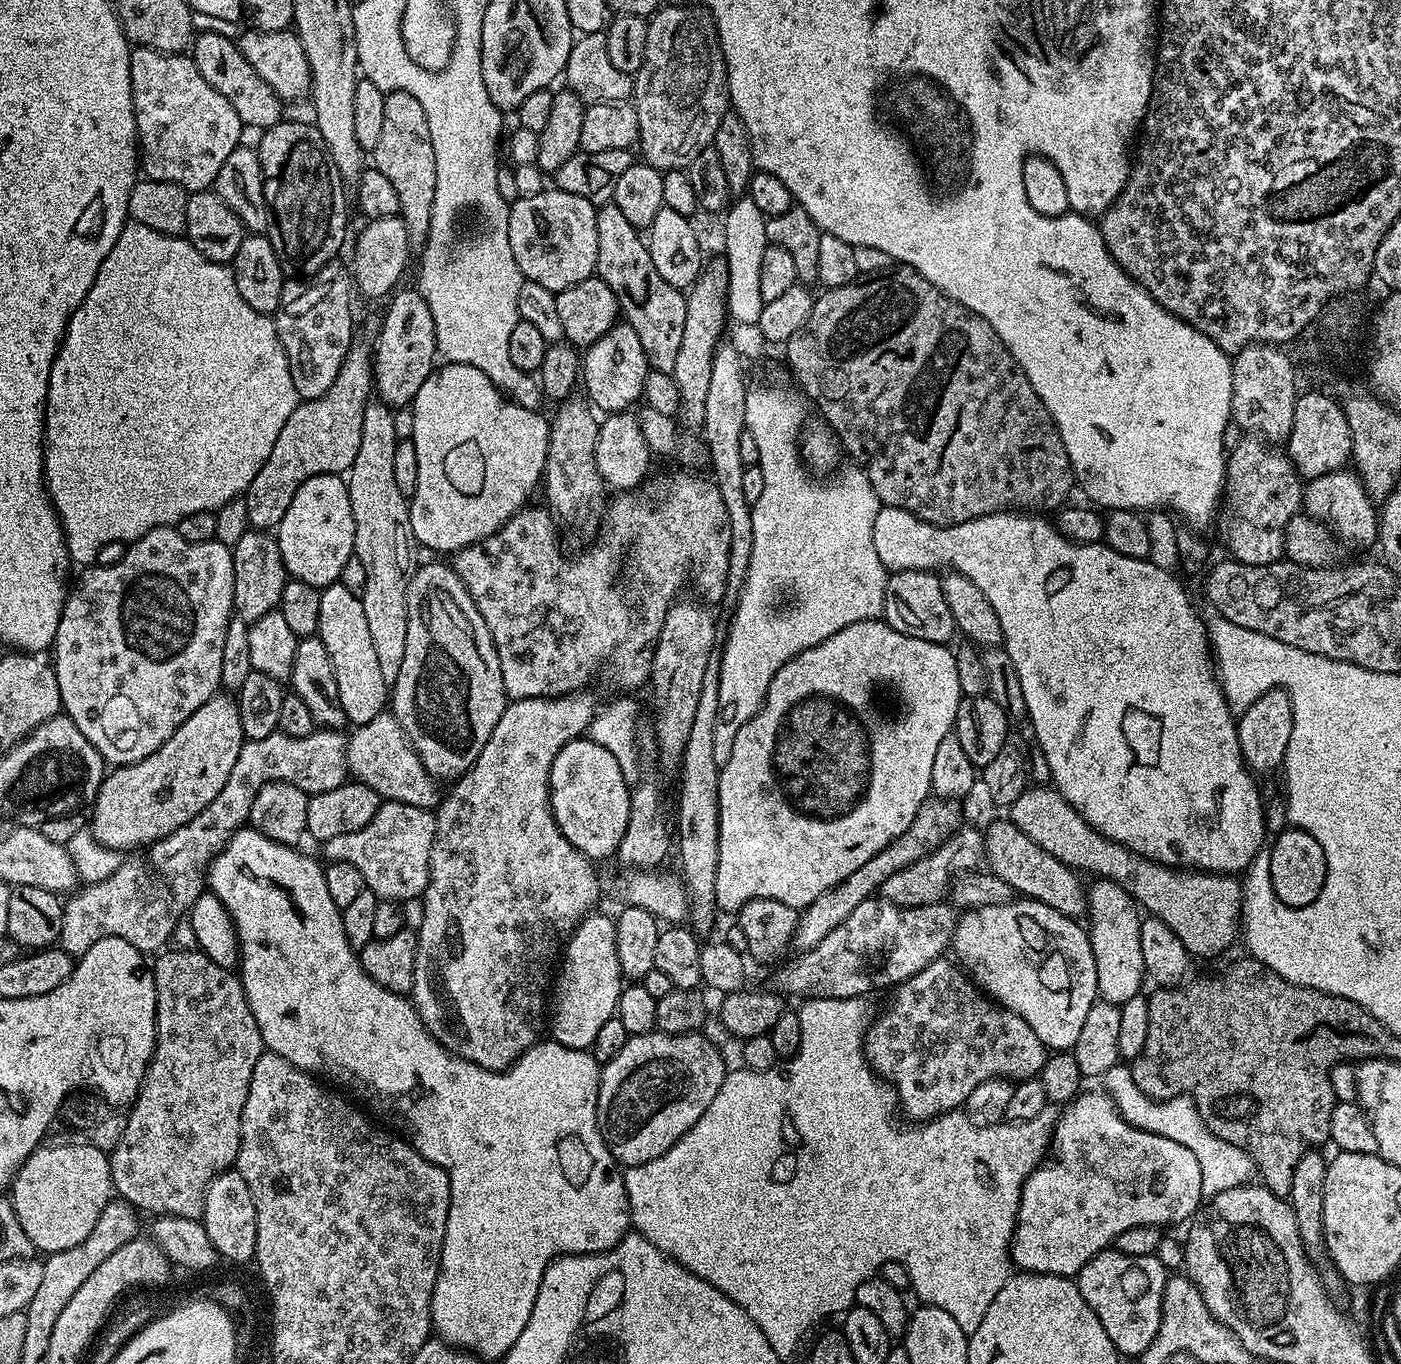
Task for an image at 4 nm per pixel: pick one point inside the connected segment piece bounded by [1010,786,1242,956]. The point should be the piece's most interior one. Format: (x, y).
(1203, 909)

